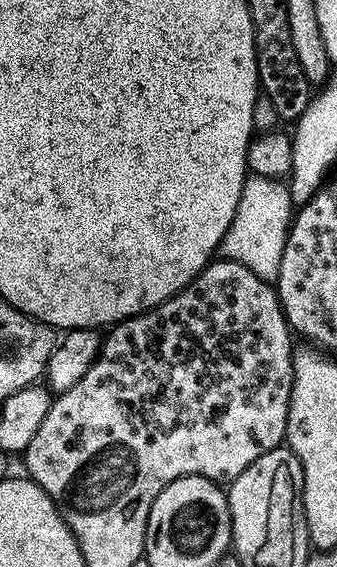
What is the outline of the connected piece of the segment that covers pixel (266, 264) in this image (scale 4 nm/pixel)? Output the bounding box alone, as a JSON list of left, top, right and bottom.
[221,174,293,280]

